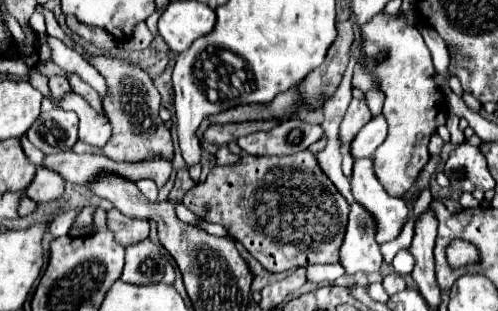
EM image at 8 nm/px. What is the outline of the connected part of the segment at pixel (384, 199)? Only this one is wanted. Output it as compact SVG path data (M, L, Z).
M371 158L355 160L349 182L355 200L363 204L377 220L377 242L393 240L403 228L407 206L403 204L401 198L391 198L387 190L379 186L379 178L375 178Z

